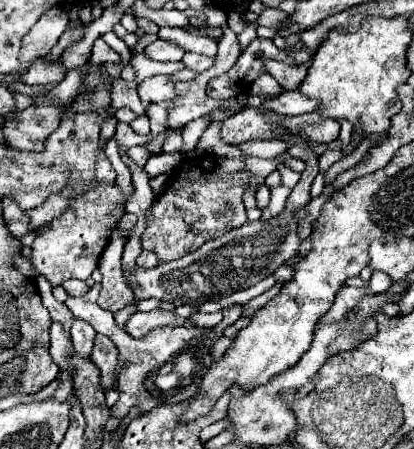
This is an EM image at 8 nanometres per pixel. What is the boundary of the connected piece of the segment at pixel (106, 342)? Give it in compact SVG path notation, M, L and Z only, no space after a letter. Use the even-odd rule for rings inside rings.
M95 336L95 346L91 350L93 364L101 370L103 390L113 390L113 374L117 368L117 350L115 344L105 336Z

